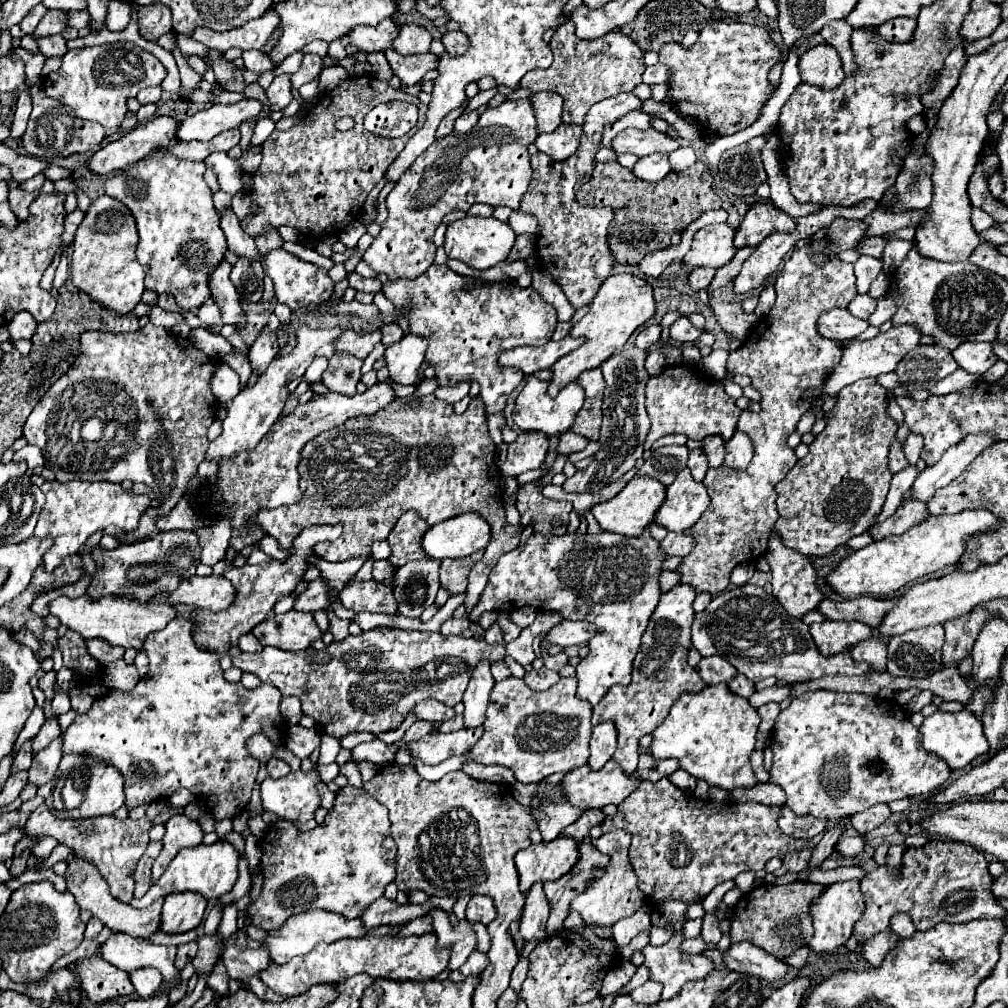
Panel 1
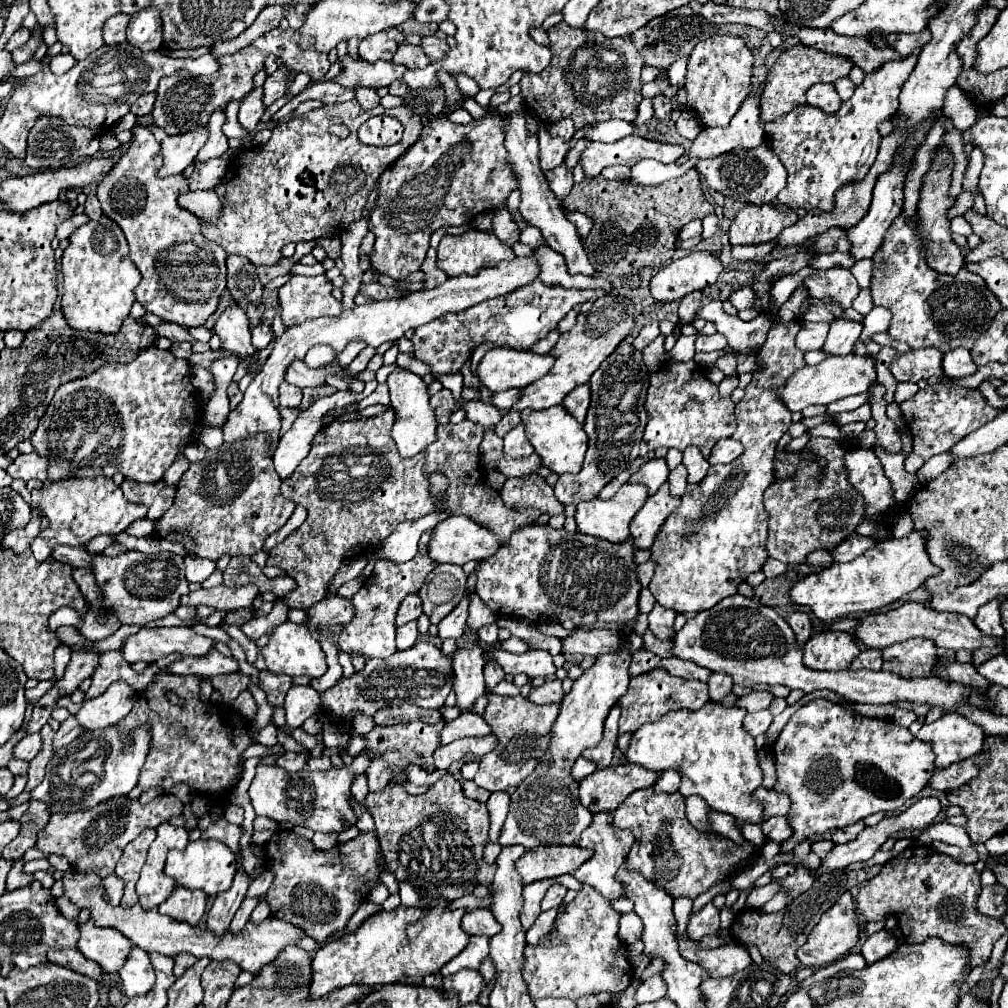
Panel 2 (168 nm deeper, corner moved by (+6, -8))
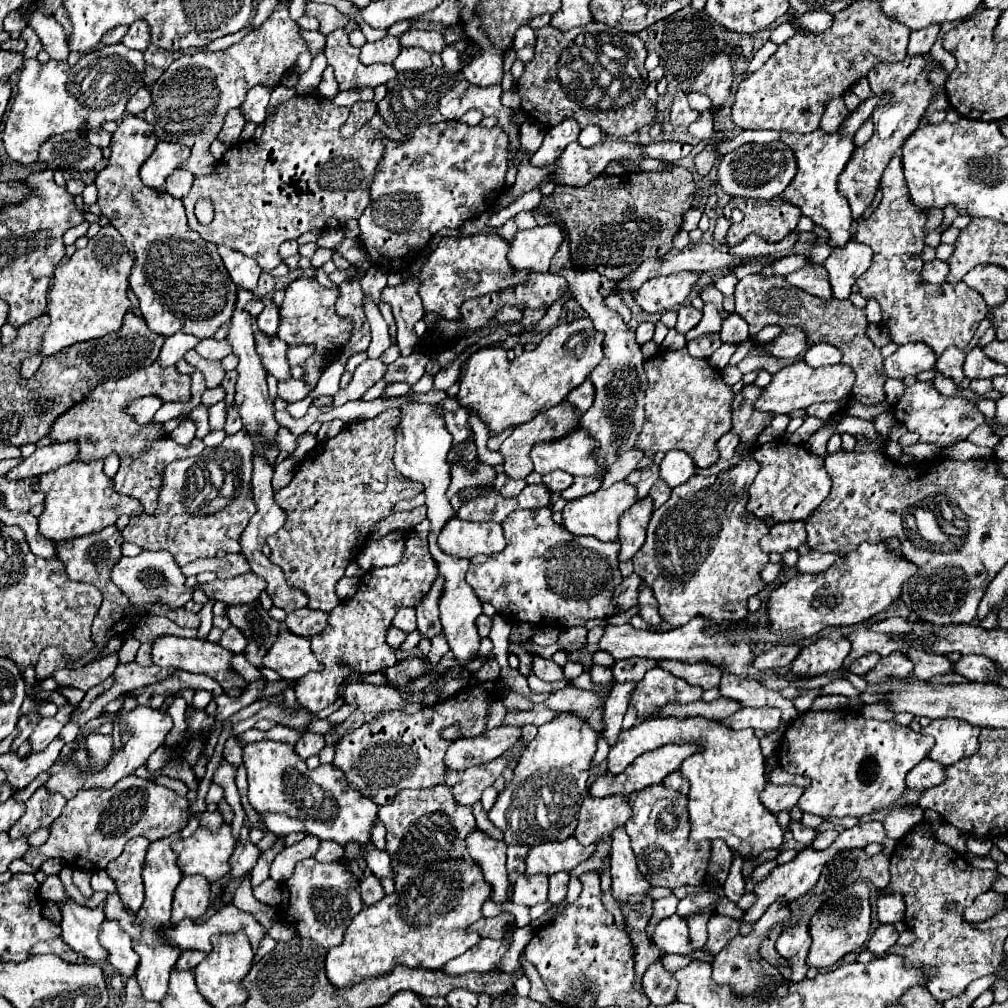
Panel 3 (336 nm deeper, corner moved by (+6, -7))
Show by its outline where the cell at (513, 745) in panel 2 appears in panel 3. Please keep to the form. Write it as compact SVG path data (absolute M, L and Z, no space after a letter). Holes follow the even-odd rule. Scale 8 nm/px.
M523 738L515 744L515 748L511 748L509 752L505 752L505 756L497 758L497 760L491 760L489 764L483 764L483 766L473 766L473 768L467 768L463 772L463 778L459 784L453 786L453 794L455 794L455 800L463 806L471 806L473 802L477 802L481 798L481 792L487 788L487 786L493 786L495 780L505 772L507 764L511 758L519 758L523 752L525 752L527 744L523 742Z

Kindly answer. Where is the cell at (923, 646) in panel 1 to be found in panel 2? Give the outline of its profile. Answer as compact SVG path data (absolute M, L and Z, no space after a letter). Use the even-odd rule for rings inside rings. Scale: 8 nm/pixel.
M903 641L883 651L883 671L901 673L903 677L923 677L931 673L937 649L929 641Z

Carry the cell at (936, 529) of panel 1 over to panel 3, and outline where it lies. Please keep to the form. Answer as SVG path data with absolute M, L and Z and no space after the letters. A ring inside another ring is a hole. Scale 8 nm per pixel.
M863 542L857 550L845 554L845 558L837 560L829 570L821 574L797 574L789 582L781 584L777 590L771 592L769 598L769 624L775 632L783 634L785 640L801 640L811 638L819 630L827 626L847 626L847 624L859 624L867 622L871 616L883 612L887 606L891 606L899 596L903 584L917 572L917 566L913 562L907 562L899 550L889 550L887 544L867 544Z

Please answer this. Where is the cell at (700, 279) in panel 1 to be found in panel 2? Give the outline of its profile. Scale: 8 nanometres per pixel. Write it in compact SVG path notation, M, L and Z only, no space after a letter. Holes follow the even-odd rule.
M701 291L683 297L681 305L679 305L679 319L681 319L681 323L687 323L687 325L693 323L699 307L701 307Z

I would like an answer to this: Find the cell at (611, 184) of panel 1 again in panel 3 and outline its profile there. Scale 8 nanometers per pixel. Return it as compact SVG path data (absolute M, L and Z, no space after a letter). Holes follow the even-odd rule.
M673 166L671 170L665 172L625 172L621 176L601 174L583 188L557 186L551 196L545 196L541 200L535 218L539 224L543 224L543 220L549 218L541 210L547 210L551 212L553 218L559 216L567 224L569 248L575 268L597 270L609 280L621 280L637 266L641 266L641 262L645 262L647 258L663 258L673 248L671 240L681 230L683 216L689 208L693 208L693 200L695 200L693 174L683 166Z

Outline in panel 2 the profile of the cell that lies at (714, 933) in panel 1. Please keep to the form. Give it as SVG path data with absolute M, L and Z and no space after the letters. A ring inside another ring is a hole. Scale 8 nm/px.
M707 903L703 909L691 913L687 935L699 941L705 933L713 933L713 929L717 927L719 927L719 909L713 903Z

